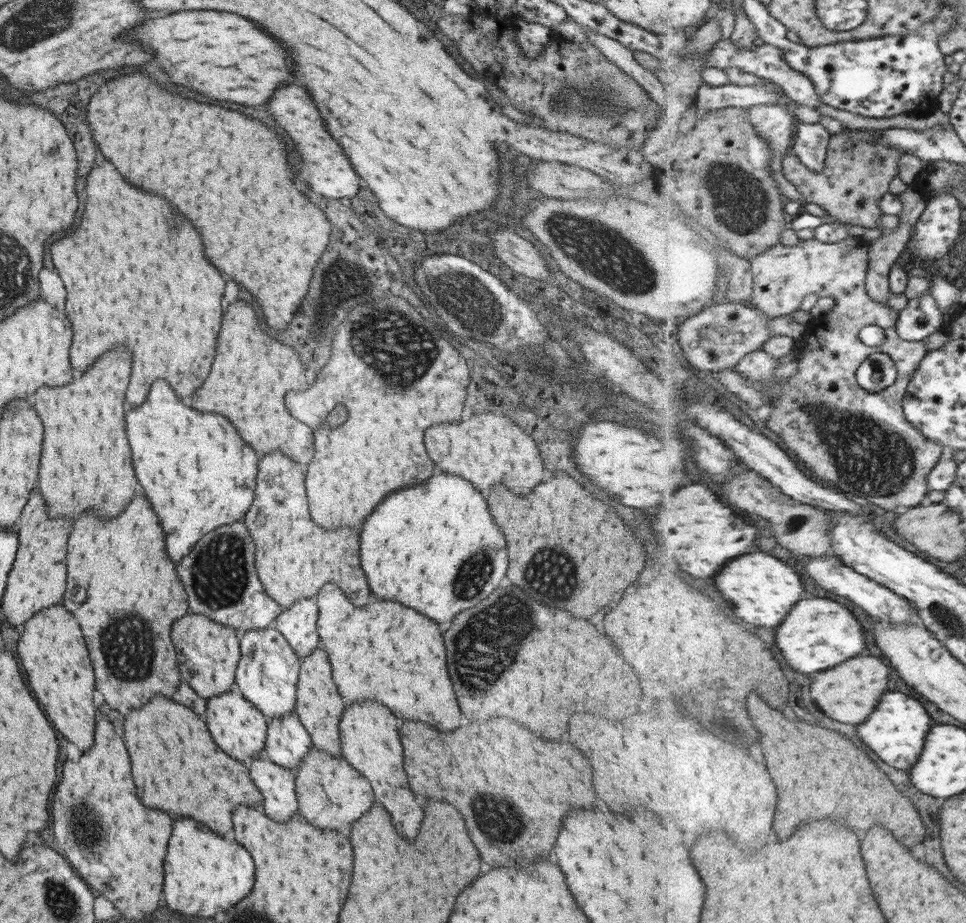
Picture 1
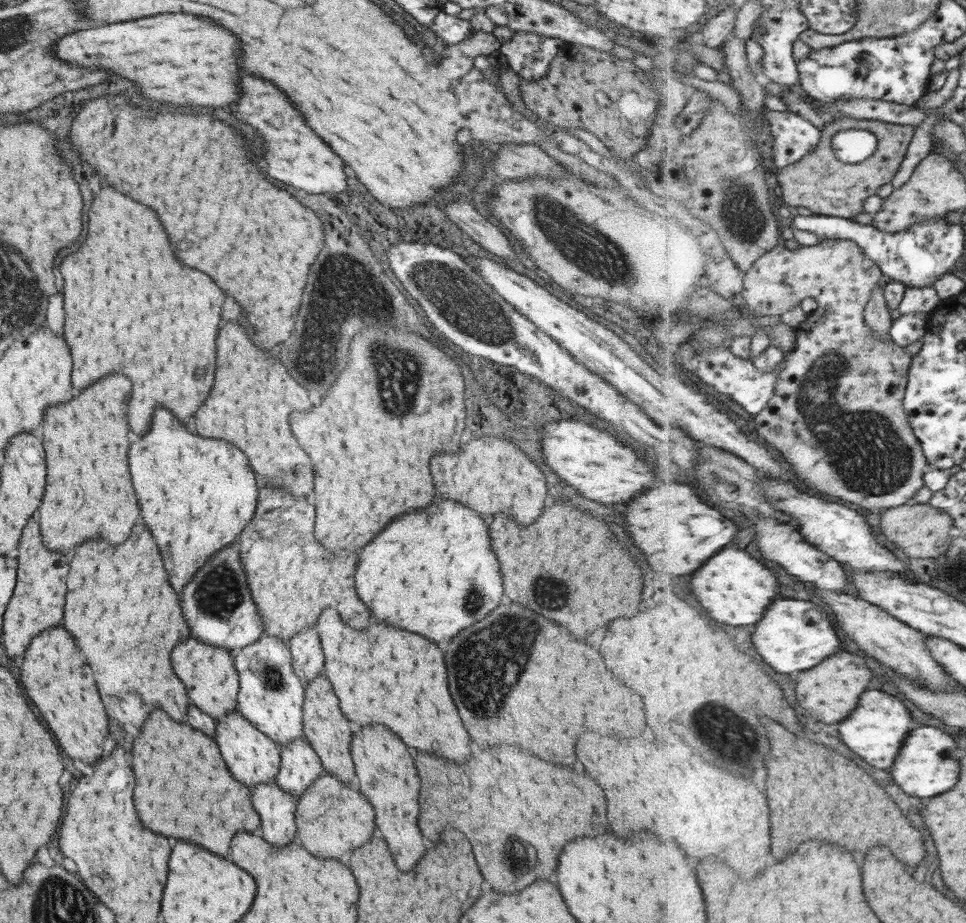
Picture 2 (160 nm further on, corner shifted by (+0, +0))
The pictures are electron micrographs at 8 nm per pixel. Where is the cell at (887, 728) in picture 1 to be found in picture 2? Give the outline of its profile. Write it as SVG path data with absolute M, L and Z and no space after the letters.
M869 690L867 694L863 694L855 714L839 724L841 738L853 753L875 768L887 769L893 766L907 735L916 728L919 728L919 724L913 720L909 708L899 698L881 690Z

